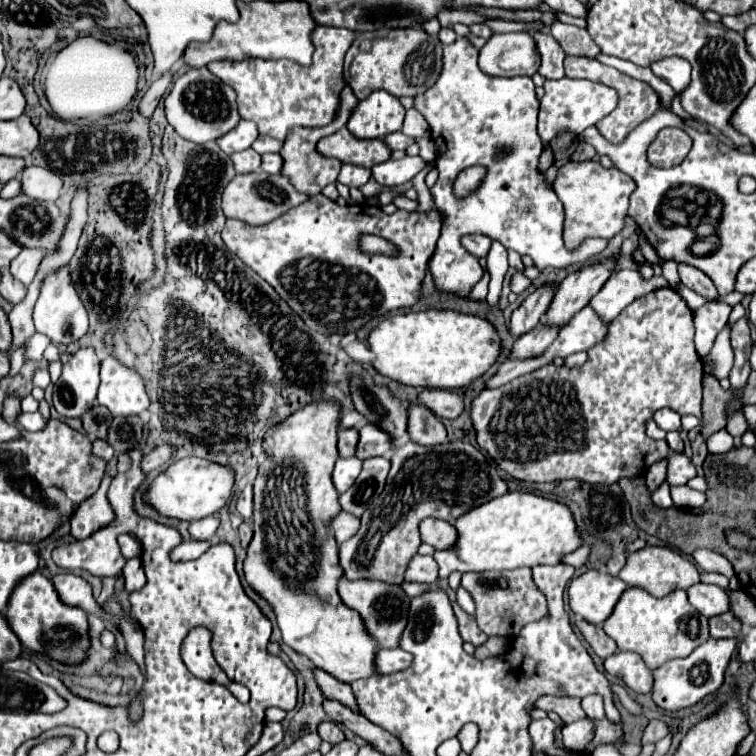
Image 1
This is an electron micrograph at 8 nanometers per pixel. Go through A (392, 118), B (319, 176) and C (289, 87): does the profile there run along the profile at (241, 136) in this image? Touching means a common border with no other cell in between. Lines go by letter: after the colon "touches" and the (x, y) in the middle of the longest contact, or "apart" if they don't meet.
A: apart
B: apart
C: touches (253, 122)

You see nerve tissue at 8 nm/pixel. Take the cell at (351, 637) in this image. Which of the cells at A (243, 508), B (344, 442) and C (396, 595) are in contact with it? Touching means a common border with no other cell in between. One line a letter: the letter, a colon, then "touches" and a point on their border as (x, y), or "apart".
A: touches (253, 503)
B: touches (336, 443)
C: touches (357, 612)

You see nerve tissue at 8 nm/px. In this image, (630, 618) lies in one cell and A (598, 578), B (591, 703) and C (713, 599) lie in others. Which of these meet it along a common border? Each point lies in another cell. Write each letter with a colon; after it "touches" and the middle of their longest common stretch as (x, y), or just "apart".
A: touches (614, 606)
B: apart
C: touches (694, 606)

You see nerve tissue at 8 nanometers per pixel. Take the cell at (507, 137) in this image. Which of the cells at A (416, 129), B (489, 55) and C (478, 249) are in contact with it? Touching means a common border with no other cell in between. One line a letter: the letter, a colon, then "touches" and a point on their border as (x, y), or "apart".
A: touches (423, 118)
B: touches (497, 75)
C: touches (473, 234)

